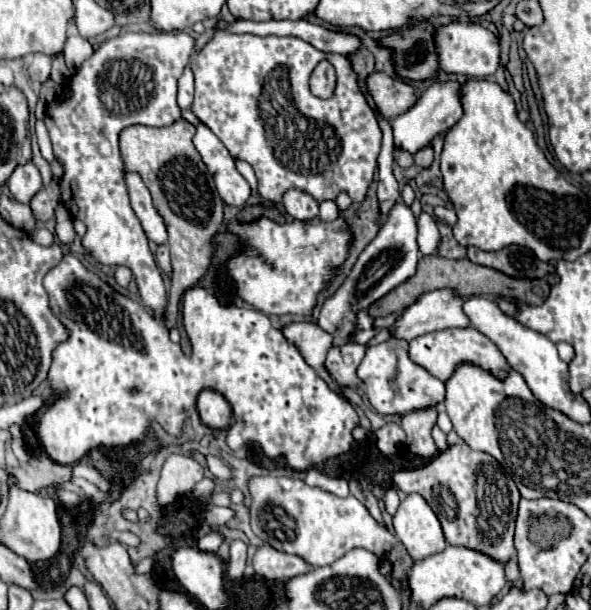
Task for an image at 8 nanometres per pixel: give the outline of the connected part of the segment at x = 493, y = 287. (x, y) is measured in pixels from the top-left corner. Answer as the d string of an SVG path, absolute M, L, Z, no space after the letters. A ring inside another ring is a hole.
M423 256L419 266L417 266L417 274L409 280L405 280L403 284L399 284L397 288L393 288L389 294L385 294L385 298L379 298L375 304L371 304L367 308L367 314L377 318L377 316L389 316L389 314L399 314L405 306L409 306L409 302L415 302L419 294L423 292L431 292L431 290L439 290L439 288L451 288L455 290L459 296L469 298L469 296L501 296L501 298L521 298L525 304L529 306L537 306L543 304L543 300L547 300L549 296L549 284L547 280L515 280L515 278L505 278L505 274L497 272L497 270L489 270L487 266L477 266L473 262L465 260L447 260L443 256Z

